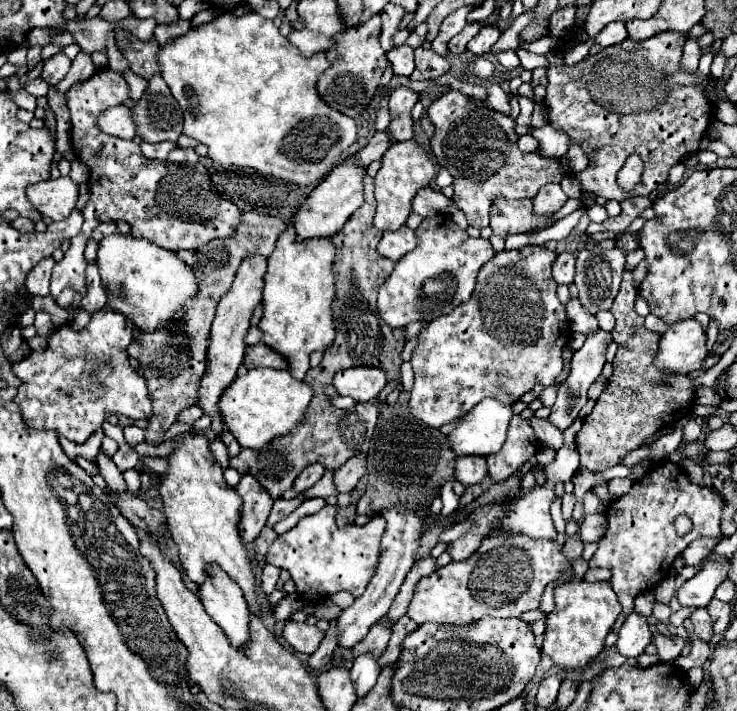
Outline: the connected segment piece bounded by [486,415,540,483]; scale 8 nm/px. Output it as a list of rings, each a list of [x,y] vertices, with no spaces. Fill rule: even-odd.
[[[514,415],[502,451],[486,457],[490,479],[496,483],[506,481],[512,473],[516,473],[522,467],[522,463],[530,459],[530,455],[538,451],[538,447],[540,443],[534,435],[534,429],[530,427],[530,421]]]

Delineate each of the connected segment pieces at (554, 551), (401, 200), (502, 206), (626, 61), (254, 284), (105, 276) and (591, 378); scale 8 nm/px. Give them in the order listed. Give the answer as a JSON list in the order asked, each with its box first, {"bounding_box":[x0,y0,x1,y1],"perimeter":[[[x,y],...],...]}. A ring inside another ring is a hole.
[{"bounding_box":[406,535,572,625],"perimeter":[[[490,535],[482,541],[480,549],[466,561],[452,561],[446,567],[440,567],[432,575],[426,575],[416,583],[412,603],[408,605],[406,615],[418,625],[432,621],[440,625],[468,625],[482,617],[520,617],[524,611],[538,609],[544,587],[560,577],[570,577],[572,565],[562,555],[562,545],[558,541],[530,539],[526,535]]]},{"bounding_box":[374,137,436,231],"perimeter":[[[418,137],[404,141],[404,143],[394,143],[382,157],[382,167],[374,177],[374,195],[376,195],[376,217],[374,217],[374,227],[380,231],[396,231],[400,229],[408,215],[412,213],[410,201],[418,193],[418,189],[426,187],[432,177],[436,177],[434,163],[428,159],[426,151],[420,147]]]},{"bounding_box":[490,199,550,239],"perimeter":[[[496,199],[490,211],[490,227],[494,235],[502,239],[542,227],[548,219],[550,217],[538,217],[532,213],[532,199]]]},{"bounding_box":[544,31,712,201],"perimeter":[[[664,31],[660,35],[654,35],[652,39],[638,43],[624,39],[622,43],[602,49],[600,53],[590,55],[572,67],[548,67],[548,87],[544,97],[544,107],[548,107],[548,123],[554,129],[564,131],[570,137],[570,143],[580,145],[582,141],[586,141],[592,149],[598,149],[596,153],[590,153],[592,165],[576,173],[576,179],[586,193],[594,193],[614,201],[624,201],[632,195],[650,195],[668,179],[670,167],[674,167],[684,155],[698,151],[698,143],[706,135],[710,125],[712,105],[704,95],[704,83],[694,85],[692,81],[696,75],[680,71],[684,41],[686,35]],[[632,153],[642,159],[644,171],[642,181],[632,191],[626,191],[616,183],[616,175]]]},{"bounding_box":[198,255,266,437],"perimeter":[[[260,255],[248,257],[244,259],[244,263],[240,265],[236,279],[232,283],[232,287],[228,289],[228,293],[218,301],[216,307],[216,315],[214,315],[214,323],[212,323],[212,331],[210,331],[210,345],[208,345],[208,353],[206,353],[206,371],[200,379],[200,387],[198,387],[198,407],[204,411],[204,415],[208,415],[212,419],[212,431],[220,437],[224,431],[224,425],[220,421],[218,415],[218,399],[224,393],[224,389],[232,383],[232,379],[236,377],[236,369],[242,363],[244,357],[244,335],[250,327],[250,317],[254,307],[262,301],[262,287],[264,287],[264,273],[266,273],[266,259]]]},{"bounding_box":[96,235,198,333],"perimeter":[[[108,235],[98,243],[96,265],[100,269],[106,293],[120,297],[120,313],[124,313],[138,331],[152,333],[158,323],[166,325],[174,313],[180,313],[184,301],[198,291],[198,279],[190,265],[176,257],[174,251],[152,245],[132,235]]]},{"bounding_box":[548,329,612,431],"perimeter":[[[598,329],[596,335],[590,335],[590,337],[586,339],[586,343],[584,343],[582,349],[574,351],[570,377],[566,379],[566,383],[562,383],[562,385],[558,387],[558,397],[556,397],[556,403],[552,405],[552,413],[550,413],[550,417],[548,417],[548,421],[550,421],[554,427],[558,427],[560,431],[566,431],[566,429],[576,421],[578,411],[580,411],[580,409],[584,407],[584,403],[588,401],[588,389],[590,389],[590,385],[600,377],[602,367],[604,367],[604,363],[606,363],[604,353],[606,353],[608,343],[612,343],[612,335],[606,333],[606,331],[602,331],[602,329]]]}]

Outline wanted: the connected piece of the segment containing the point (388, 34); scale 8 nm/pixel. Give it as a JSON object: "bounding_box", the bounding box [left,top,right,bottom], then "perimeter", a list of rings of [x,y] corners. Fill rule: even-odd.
{"bounding_box":[380,2,406,53],"perimeter":[[[390,2],[386,4],[382,12],[384,15],[381,15],[380,44],[387,53],[391,49],[392,37],[399,31],[399,24],[406,13],[402,7]]]}

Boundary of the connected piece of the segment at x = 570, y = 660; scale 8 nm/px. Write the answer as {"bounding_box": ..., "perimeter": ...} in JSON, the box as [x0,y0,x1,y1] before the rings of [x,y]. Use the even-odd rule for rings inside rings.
{"bounding_box":[542,581,620,671],"perimeter":[[[568,581],[554,589],[554,611],[546,617],[542,653],[562,671],[584,669],[604,649],[604,639],[620,615],[620,601],[608,581]]]}

